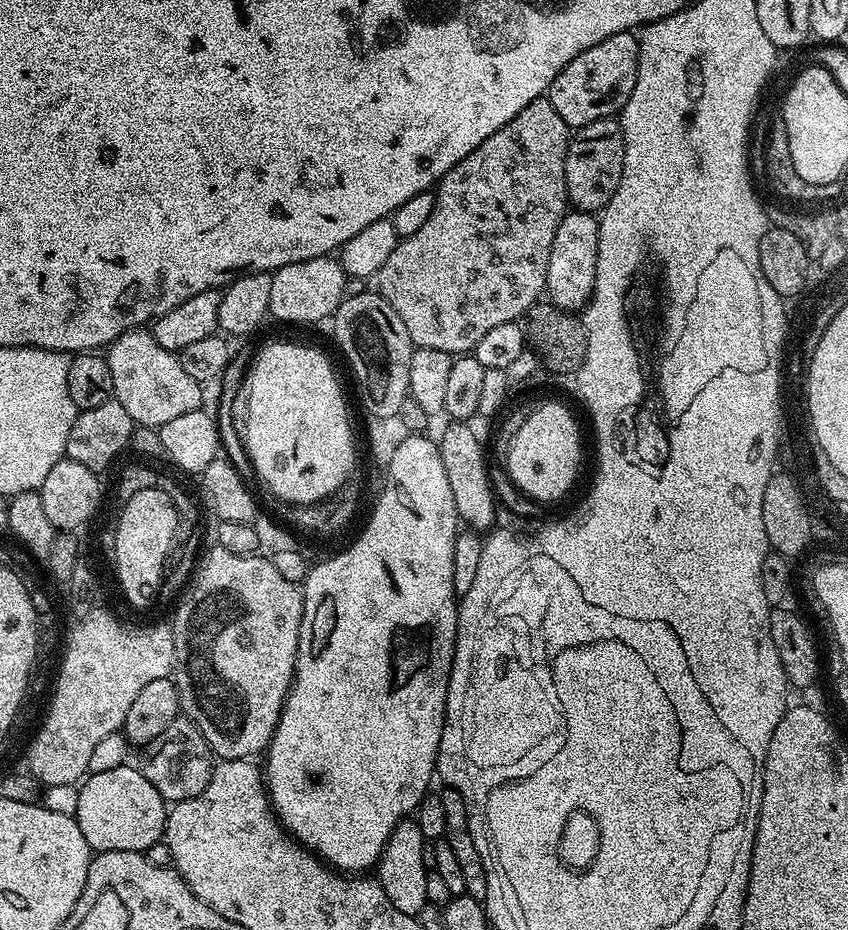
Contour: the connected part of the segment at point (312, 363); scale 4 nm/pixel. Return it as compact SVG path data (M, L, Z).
M268 344L260 353L255 353L254 363L246 376L246 400L248 396L248 425L243 425L242 435L248 450L248 459L257 477L264 479L264 484L280 500L289 500L292 506L306 504L319 504L321 500L328 499L333 492L349 479L352 472L352 463L356 460L356 444L352 441L352 424L348 421L348 404L344 401L344 392L340 389L340 380L332 369L332 364L316 348L307 348L304 344Z

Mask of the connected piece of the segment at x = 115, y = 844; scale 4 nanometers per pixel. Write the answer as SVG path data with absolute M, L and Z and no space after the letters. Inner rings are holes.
M125 766L93 772L79 788L74 815L93 853L147 853L148 848L161 843L166 819L166 802L160 797L158 790L154 790L154 786L146 782L139 767Z

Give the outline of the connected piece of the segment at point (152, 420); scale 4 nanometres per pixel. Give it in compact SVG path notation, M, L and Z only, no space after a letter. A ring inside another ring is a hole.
M139 328L124 332L108 346L106 359L110 366L113 397L125 407L126 414L130 415L135 425L152 426L152 429L156 430L181 414L201 409L203 385L198 380L191 378L186 370L182 370L180 359L175 353L158 346L151 331Z

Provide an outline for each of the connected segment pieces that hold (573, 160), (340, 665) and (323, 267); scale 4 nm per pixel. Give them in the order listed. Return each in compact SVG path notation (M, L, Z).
M608 117L577 129L568 143L564 173L569 203L579 211L597 213L608 204L624 169L624 135L619 121Z
M409 434L398 446L391 458L390 464L386 469L388 481L384 484L384 489L380 492L380 497L376 500L376 505L372 508L372 517L368 520L368 525L360 532L360 537L349 546L345 552L340 552L337 556L332 556L329 560L324 560L321 564L313 563L308 569L308 575L304 579L302 585L302 595L304 598L304 613L302 614L302 626L300 627L300 637L298 638L298 654L296 655L296 672L292 675L292 686L288 690L288 696L284 700L284 709L280 712L278 724L272 735L272 740L268 743L266 749L266 757L268 761L262 764L264 773L264 783L268 790L268 798L270 807L276 813L277 820L284 826L285 832L303 844L313 856L319 856L325 864L331 866L335 871L341 874L364 874L367 870L375 869L380 862L380 855L384 849L384 843L390 838L390 834L400 824L400 821L411 817L416 809L420 807L424 797L429 795L430 788L428 783L434 780L436 771L436 755L438 754L438 742L442 738L442 726L444 725L444 715L446 714L446 690L448 689L448 675L452 669L452 659L454 658L454 650L456 649L456 606L458 597L455 594L453 585L454 575L454 542L458 531L458 517L456 515L456 507L454 506L454 494L450 491L450 482L446 479L446 466L442 466L442 458L440 457L440 445L435 439L432 440L428 434Z
M331 255L310 258L306 262L294 262L271 273L270 306L271 319L285 320L288 324L312 324L315 320L324 320L335 313L336 307L344 301L346 289L350 283L339 259Z

